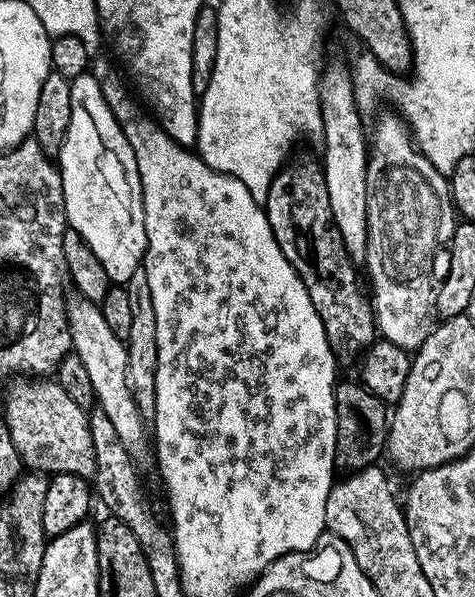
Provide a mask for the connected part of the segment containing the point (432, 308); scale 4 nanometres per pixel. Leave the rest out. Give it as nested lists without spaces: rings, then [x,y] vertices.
[[[389,112],[384,114],[376,122],[376,131],[370,134],[370,153],[368,156],[368,167],[366,168],[366,216],[368,217],[368,252],[365,258],[366,267],[368,266],[368,274],[366,276],[372,280],[370,282],[370,301],[373,310],[376,311],[376,328],[379,337],[386,342],[398,344],[398,348],[415,352],[420,349],[420,345],[426,340],[426,336],[430,336],[430,332],[434,329],[434,321],[437,317],[436,313],[436,291],[438,289],[438,270],[436,274],[436,261],[441,261],[442,255],[447,247],[452,244],[452,237],[458,225],[457,215],[454,213],[452,205],[452,191],[450,182],[445,175],[438,172],[438,168],[434,168],[434,164],[430,164],[430,160],[426,160],[426,156],[422,156],[416,148],[416,143],[412,141],[412,135],[403,118],[395,113]]]

